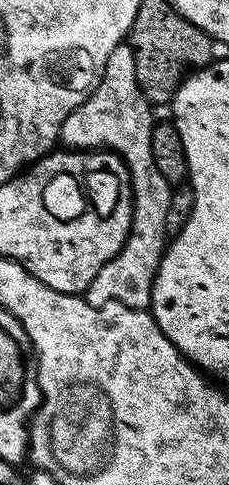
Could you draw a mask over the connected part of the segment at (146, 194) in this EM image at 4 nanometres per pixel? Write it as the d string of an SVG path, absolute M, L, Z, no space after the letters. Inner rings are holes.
M124 41L117 45L117 49L113 49L113 53L109 53L109 61L105 61L103 76L93 94L73 113L69 113L61 125L59 143L64 148L114 151L123 160L131 178L131 228L119 254L113 256L87 286L85 298L94 307L120 303L136 309L150 308L157 269L163 260L163 252L169 246L165 217L169 213L173 185L161 177L153 161L151 111L152 104L148 103L137 85L133 49L130 42Z

